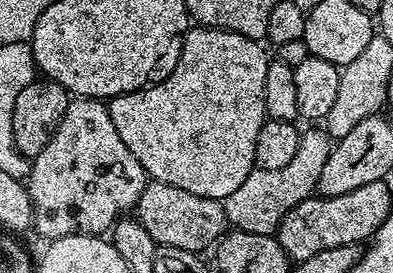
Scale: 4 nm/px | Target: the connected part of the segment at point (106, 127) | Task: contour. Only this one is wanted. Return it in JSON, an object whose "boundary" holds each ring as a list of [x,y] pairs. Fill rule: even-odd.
{"boundary":[[[72,97],[45,148],[36,158],[30,159],[25,185],[31,201],[31,225],[34,233],[46,240],[64,238],[70,234],[103,236],[128,212],[139,205],[141,192],[148,184],[145,168],[125,148],[117,128],[113,128],[111,111],[100,99]]]}

